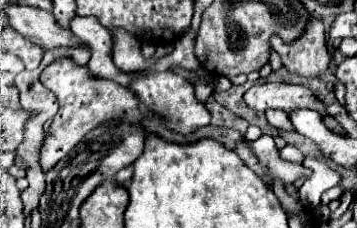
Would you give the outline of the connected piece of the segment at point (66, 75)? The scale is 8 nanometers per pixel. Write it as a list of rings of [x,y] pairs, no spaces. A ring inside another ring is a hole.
[[[62,59],[62,61],[56,61],[50,67],[46,67],[40,81],[60,101],[60,109],[58,109],[54,121],[50,123],[50,127],[46,127],[42,147],[40,147],[38,163],[44,171],[52,169],[62,157],[66,157],[70,153],[70,149],[76,147],[84,139],[84,135],[88,131],[92,131],[94,127],[98,127],[100,123],[124,117],[130,121],[142,121],[144,127],[148,127],[148,119],[142,117],[142,113],[138,109],[138,97],[130,89],[126,89],[114,81],[108,81],[108,79],[90,77],[88,69],[76,65],[72,59]]]

